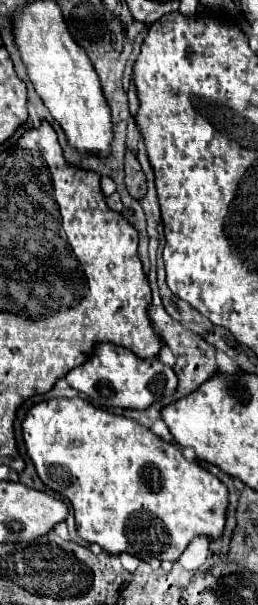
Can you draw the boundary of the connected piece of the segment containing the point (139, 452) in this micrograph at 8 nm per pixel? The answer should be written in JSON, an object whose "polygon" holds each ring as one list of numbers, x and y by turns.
{"polygon":[[52,398,52,400,44,400,44,402,34,404,26,412,26,416,22,420,22,438,24,438,24,444,26,444,26,452,32,458,34,468,36,468,40,480,50,490,60,492,62,496,66,496,70,500,70,504,74,508,74,514,76,514,76,528,78,528,80,538,86,540,86,542,100,544,110,554,128,552,128,554,138,556,140,560,148,562,148,564,164,562,164,560,174,562,184,552,184,548,192,542,192,538,196,538,200,534,206,534,206,536,212,536,212,538,220,538,222,536,224,516,226,516,226,506,228,506,228,490,226,490,226,486,214,474,210,474,206,468,202,468,198,462,186,460,182,456,180,448,176,448,170,442,164,442,150,428,146,428,146,426,142,426,142,424,138,424,138,422,126,418,126,416,114,416,114,414,110,414,106,410,94,408,90,402,86,402,82,398]]}

